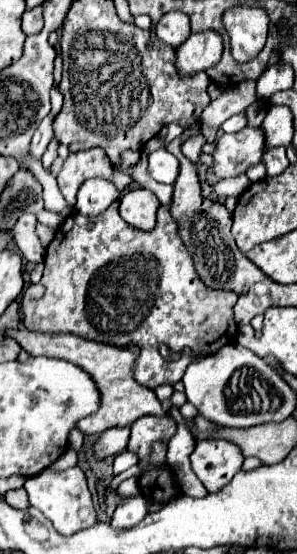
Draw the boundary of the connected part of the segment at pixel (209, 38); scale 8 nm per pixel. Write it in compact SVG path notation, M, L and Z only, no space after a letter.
M198 32L192 34L184 44L176 50L176 70L182 78L194 76L216 66L222 58L222 38L220 34Z

